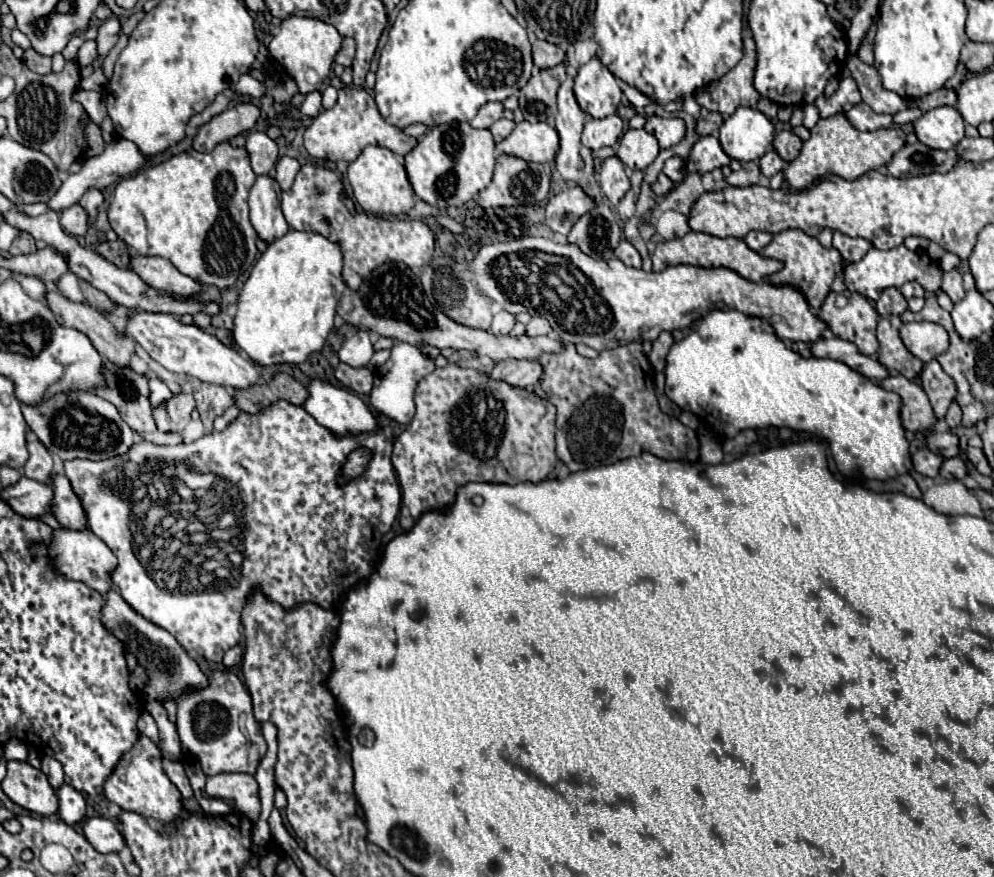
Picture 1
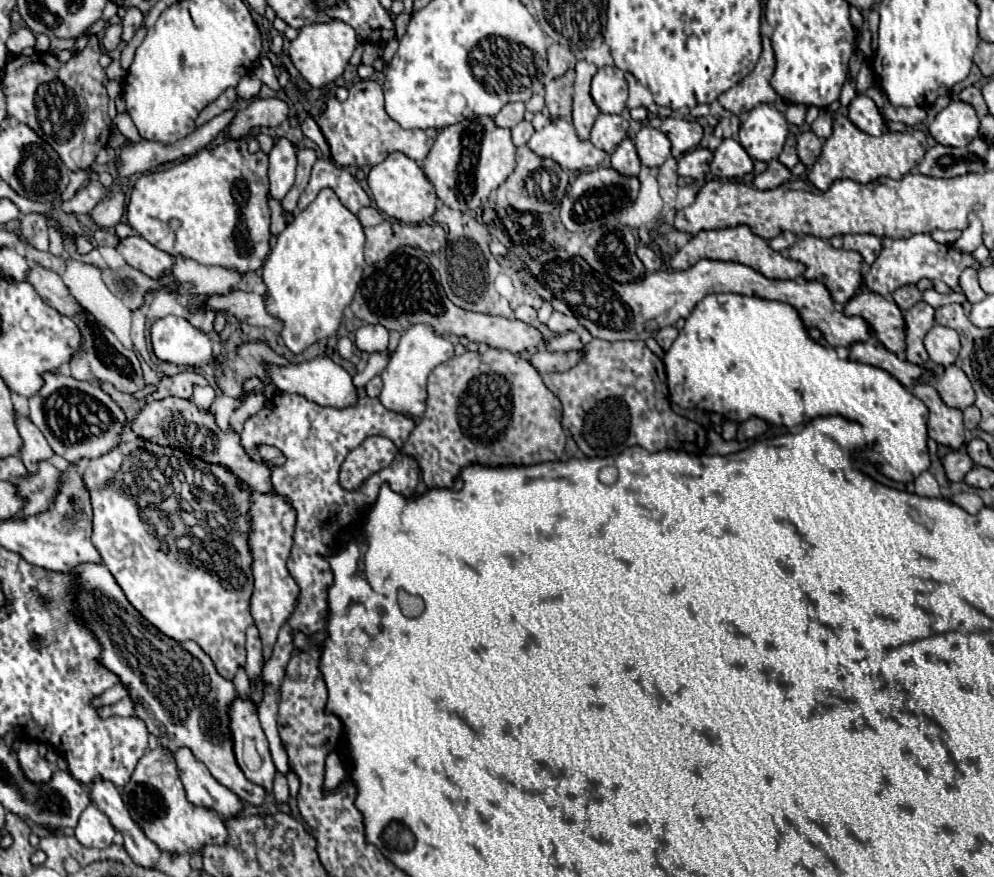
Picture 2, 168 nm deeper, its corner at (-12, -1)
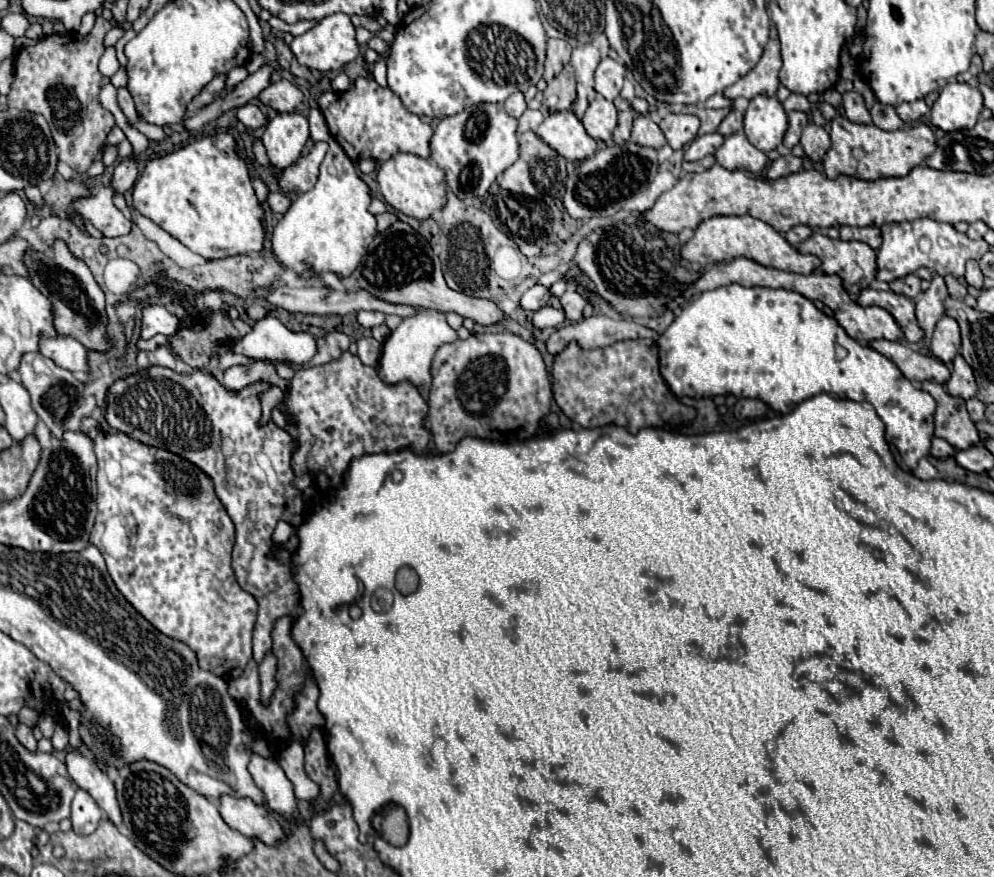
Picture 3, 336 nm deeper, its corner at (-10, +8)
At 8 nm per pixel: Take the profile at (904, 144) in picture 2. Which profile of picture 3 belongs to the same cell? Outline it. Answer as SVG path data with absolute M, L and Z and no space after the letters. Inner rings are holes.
M836 115L830 121L830 139L832 139L832 147L822 159L824 173L830 179L838 175L850 175L868 181L880 177L904 177L910 173L910 169L920 165L934 151L936 145L932 129L924 123L896 131L882 131L876 125L852 123L842 115Z

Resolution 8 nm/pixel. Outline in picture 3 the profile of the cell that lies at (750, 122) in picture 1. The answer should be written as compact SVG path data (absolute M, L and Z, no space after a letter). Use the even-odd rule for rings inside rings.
M758 95L750 99L750 105L744 113L744 133L756 149L764 153L778 149L786 129L788 117L776 97Z

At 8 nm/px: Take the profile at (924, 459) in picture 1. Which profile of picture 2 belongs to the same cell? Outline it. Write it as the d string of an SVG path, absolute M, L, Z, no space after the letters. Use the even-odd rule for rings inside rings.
M966 450L948 452L944 458L944 470L952 482L962 482L964 476L968 474L968 470L972 470L972 468L974 468L974 462Z

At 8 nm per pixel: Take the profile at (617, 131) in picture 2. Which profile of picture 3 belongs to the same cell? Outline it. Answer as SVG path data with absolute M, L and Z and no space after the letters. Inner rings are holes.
M600 95L588 105L586 115L582 119L586 133L596 141L604 141L604 143L612 141L612 131L616 127L616 121L618 121L618 111L614 103L606 101Z

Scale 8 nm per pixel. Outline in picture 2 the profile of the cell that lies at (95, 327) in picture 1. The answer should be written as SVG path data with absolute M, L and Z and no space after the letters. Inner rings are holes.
M32 264L32 268L26 274L26 282L32 284L34 290L40 294L40 298L48 306L56 308L60 314L76 316L80 312L78 302L72 298L66 284L62 282L62 278L56 272L42 268L40 264Z

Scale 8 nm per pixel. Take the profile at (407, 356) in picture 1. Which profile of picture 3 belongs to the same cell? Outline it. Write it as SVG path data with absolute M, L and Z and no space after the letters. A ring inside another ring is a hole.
M434 310L419 311L402 319L402 323L388 335L382 345L382 357L378 363L378 375L386 385L398 385L402 381L412 383L420 391L426 391L432 383L430 363L440 345L452 343L456 331L446 323L446 315Z

